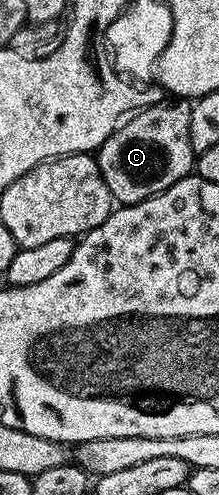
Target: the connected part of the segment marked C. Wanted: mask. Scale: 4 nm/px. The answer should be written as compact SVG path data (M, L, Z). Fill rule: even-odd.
M185 100L157 102L137 115L126 117L95 151L99 172L111 188L114 203L133 206L147 200L194 173L195 155L191 148L191 105Z

